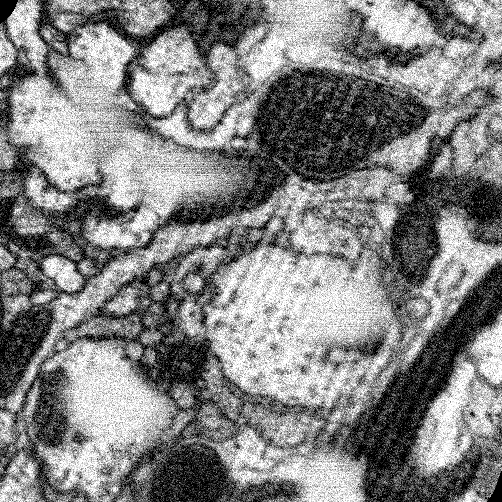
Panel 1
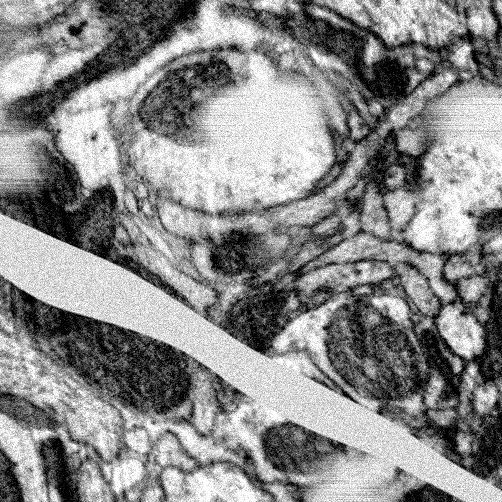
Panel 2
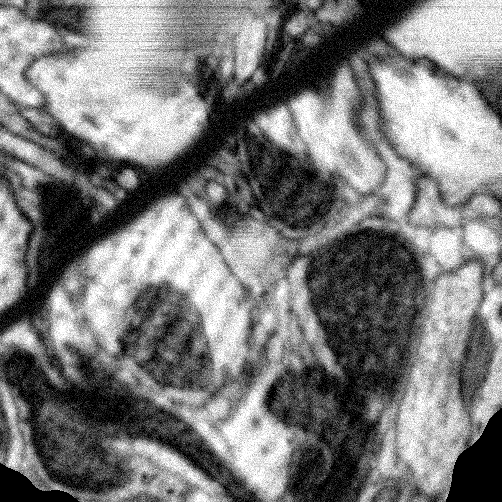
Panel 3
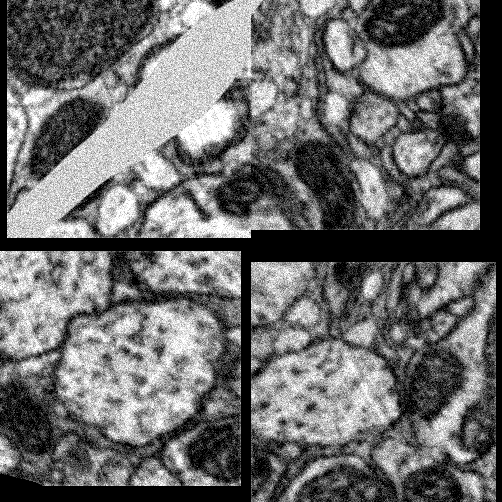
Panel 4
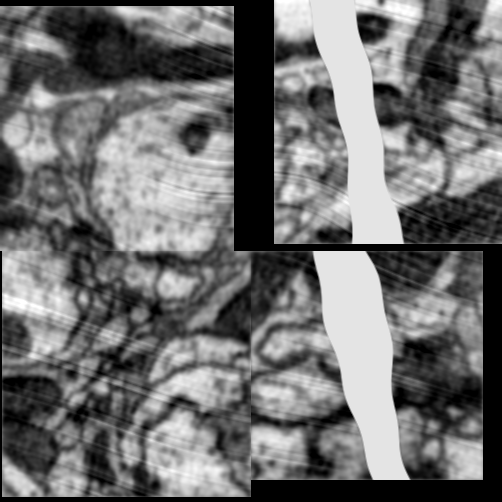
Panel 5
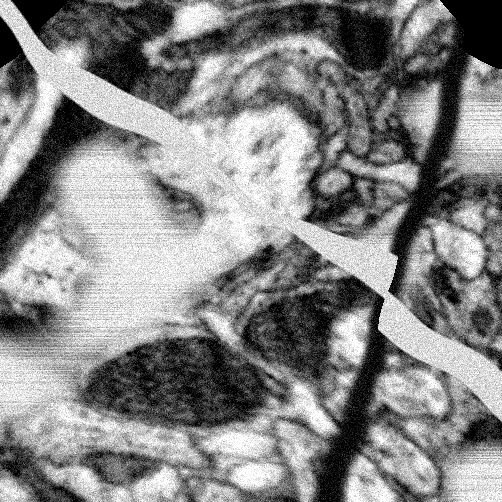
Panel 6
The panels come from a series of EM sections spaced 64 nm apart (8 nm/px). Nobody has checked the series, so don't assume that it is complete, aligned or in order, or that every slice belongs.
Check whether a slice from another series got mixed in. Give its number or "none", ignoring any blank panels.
4

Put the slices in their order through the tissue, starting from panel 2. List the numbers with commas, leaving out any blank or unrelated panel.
2, 3, 6, 1, 5

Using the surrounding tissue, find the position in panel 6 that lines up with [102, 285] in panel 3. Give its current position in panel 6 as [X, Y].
[224, 143]

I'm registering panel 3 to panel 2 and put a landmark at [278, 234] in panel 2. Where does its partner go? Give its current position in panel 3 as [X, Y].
[201, 190]

